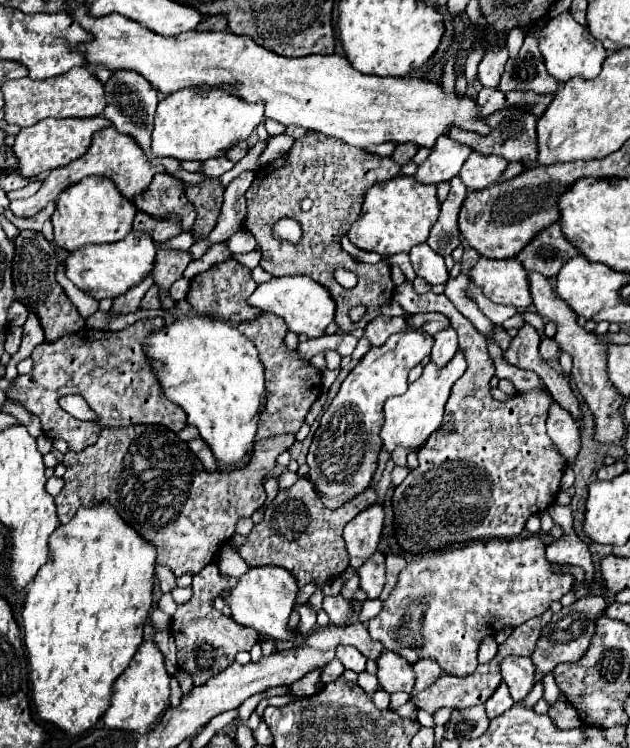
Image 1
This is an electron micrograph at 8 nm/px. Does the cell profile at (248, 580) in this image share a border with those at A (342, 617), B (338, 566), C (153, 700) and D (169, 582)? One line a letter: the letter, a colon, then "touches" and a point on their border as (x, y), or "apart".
A: apart
B: touches (283, 568)
C: apart
D: apart

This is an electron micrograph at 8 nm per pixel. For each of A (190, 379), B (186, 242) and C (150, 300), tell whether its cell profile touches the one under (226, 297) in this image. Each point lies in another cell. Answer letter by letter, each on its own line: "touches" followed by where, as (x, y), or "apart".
A: touches (209, 316)
B: apart
C: apart

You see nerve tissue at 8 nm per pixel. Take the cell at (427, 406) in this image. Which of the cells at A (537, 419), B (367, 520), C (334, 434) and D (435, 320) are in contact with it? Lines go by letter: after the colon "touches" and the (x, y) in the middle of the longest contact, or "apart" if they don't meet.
A: touches (447, 399)
B: apart
C: touches (383, 414)
D: apart

